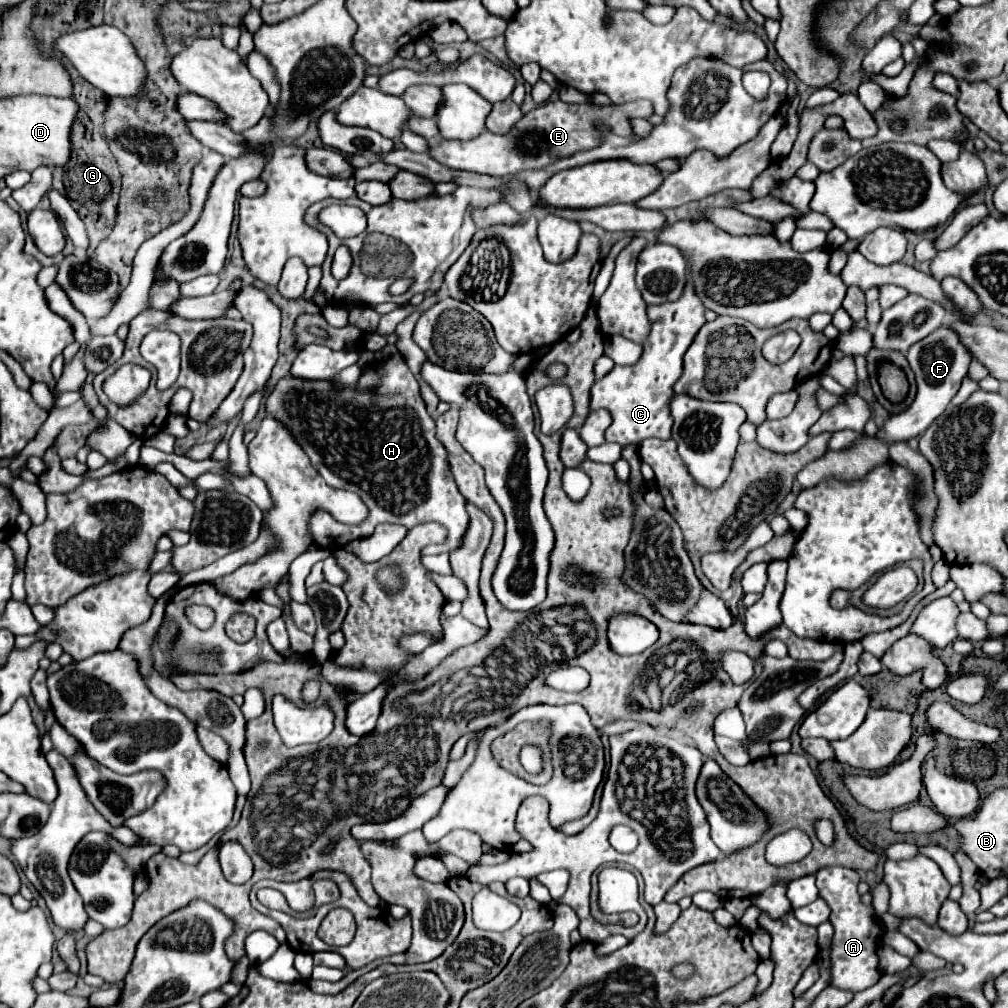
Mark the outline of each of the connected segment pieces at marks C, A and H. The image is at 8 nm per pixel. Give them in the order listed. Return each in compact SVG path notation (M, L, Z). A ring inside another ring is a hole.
M687 271L687 287L677 301L663 303L659 307L647 307L651 331L643 343L639 361L629 367L615 365L603 379L597 379L591 387L590 411L607 409L613 417L613 423L607 429L607 441L627 445L641 443L647 437L671 437L673 419L669 415L669 399L673 397L673 383L683 371L685 351L689 349L697 331L705 325L703 313L705 305L695 291L691 271Z
M823 867L815 873L817 877L817 889L819 897L827 901L831 907L831 925L835 929L833 941L831 941L831 985L837 989L849 989L853 993L863 991L871 985L875 985L881 977L879 971L879 959L877 959L877 947L883 937L881 921L877 921L875 911L871 905L863 905L861 897L857 893L859 875L855 869L847 867Z
M387 345L385 361L381 363L379 385L375 389L339 387L333 381L307 381L293 375L285 375L283 379L277 381L275 389L267 397L265 401L267 415L271 415L275 421L283 423L291 431L293 439L309 455L311 465L315 465L321 477L325 477L327 485L355 491L363 499L363 503L367 503L369 507L369 517L361 525L343 525L343 523L337 523L333 517L325 515L323 511L315 511L309 519L309 533L315 545L323 549L345 547L347 543L355 539L369 537L379 523L401 523L407 529L411 529L419 523L435 521L447 527L447 539L439 545L433 545L433 555L447 553L459 547L461 537L467 529L465 497L459 493L451 477L451 471L447 465L447 453L435 437L435 421L425 411L425 401L421 397L419 385L413 387L411 383L417 383L417 381L413 373L409 371L409 367L405 365L405 359L401 357L395 345Z

